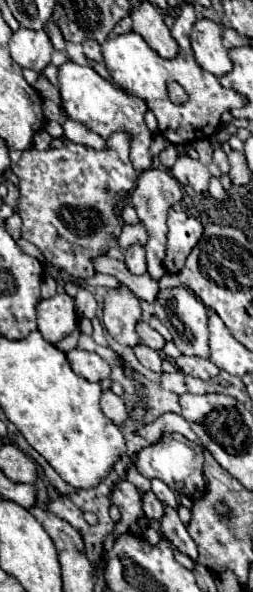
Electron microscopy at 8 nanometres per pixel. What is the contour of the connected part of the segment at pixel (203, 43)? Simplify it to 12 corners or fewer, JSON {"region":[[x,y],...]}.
{"region":[[197,19],[191,47],[201,69],[223,77],[233,69],[221,27]]}

